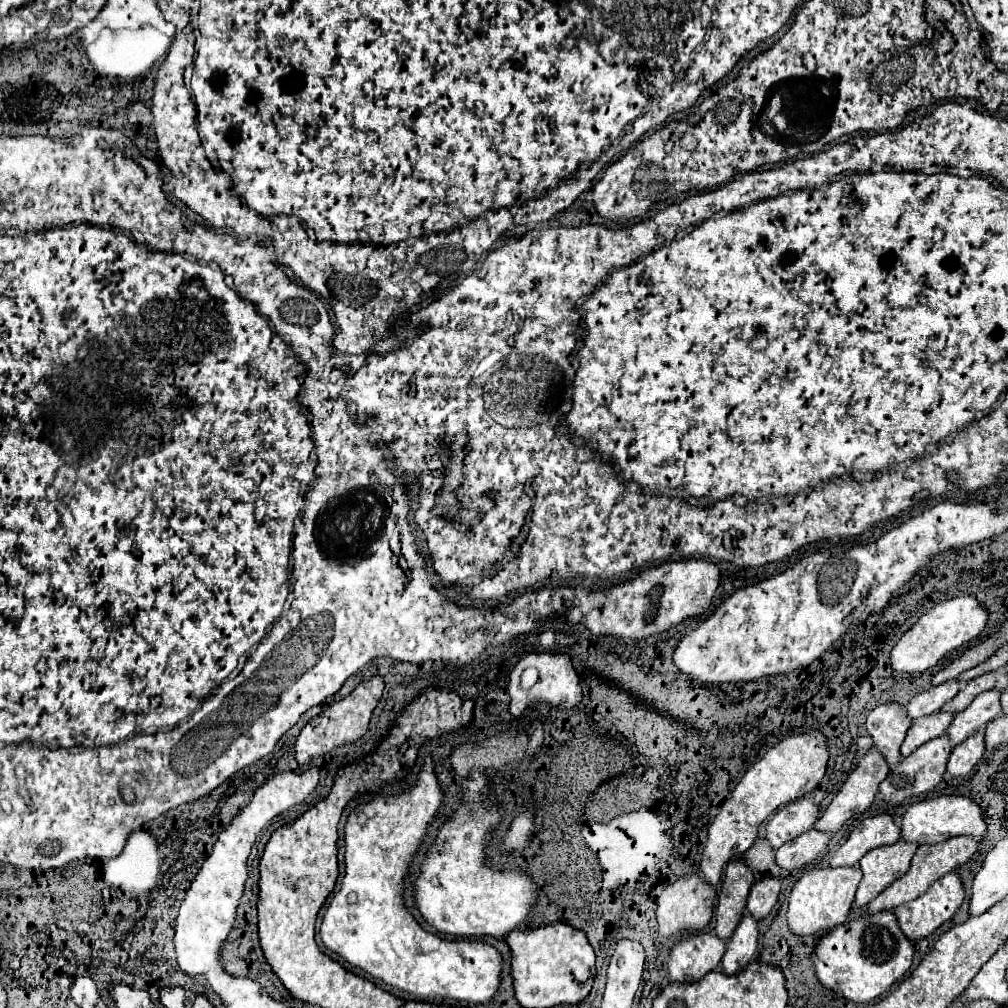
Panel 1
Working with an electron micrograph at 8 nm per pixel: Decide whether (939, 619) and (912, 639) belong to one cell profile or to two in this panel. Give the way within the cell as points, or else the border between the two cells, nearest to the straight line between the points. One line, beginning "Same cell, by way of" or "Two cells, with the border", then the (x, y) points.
Same cell, by way of (929, 637)

